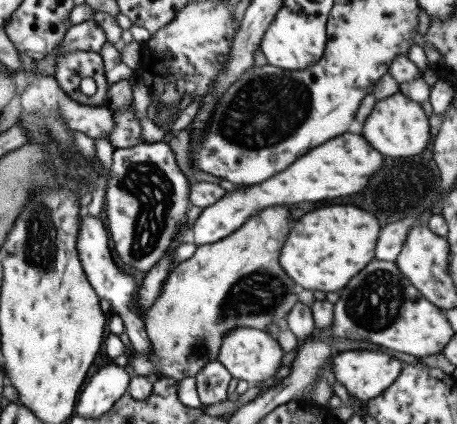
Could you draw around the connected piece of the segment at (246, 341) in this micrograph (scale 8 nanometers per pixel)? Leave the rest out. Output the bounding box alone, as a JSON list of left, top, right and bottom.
[217,327,283,385]

